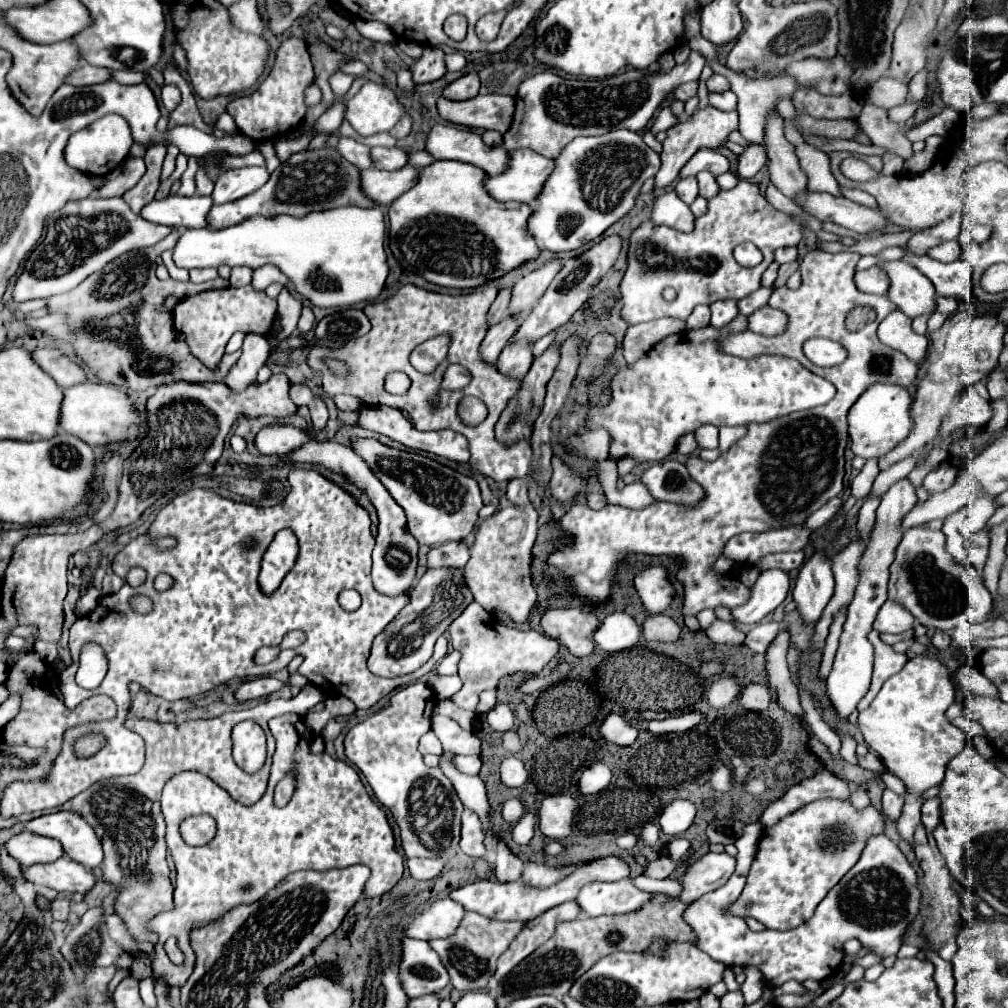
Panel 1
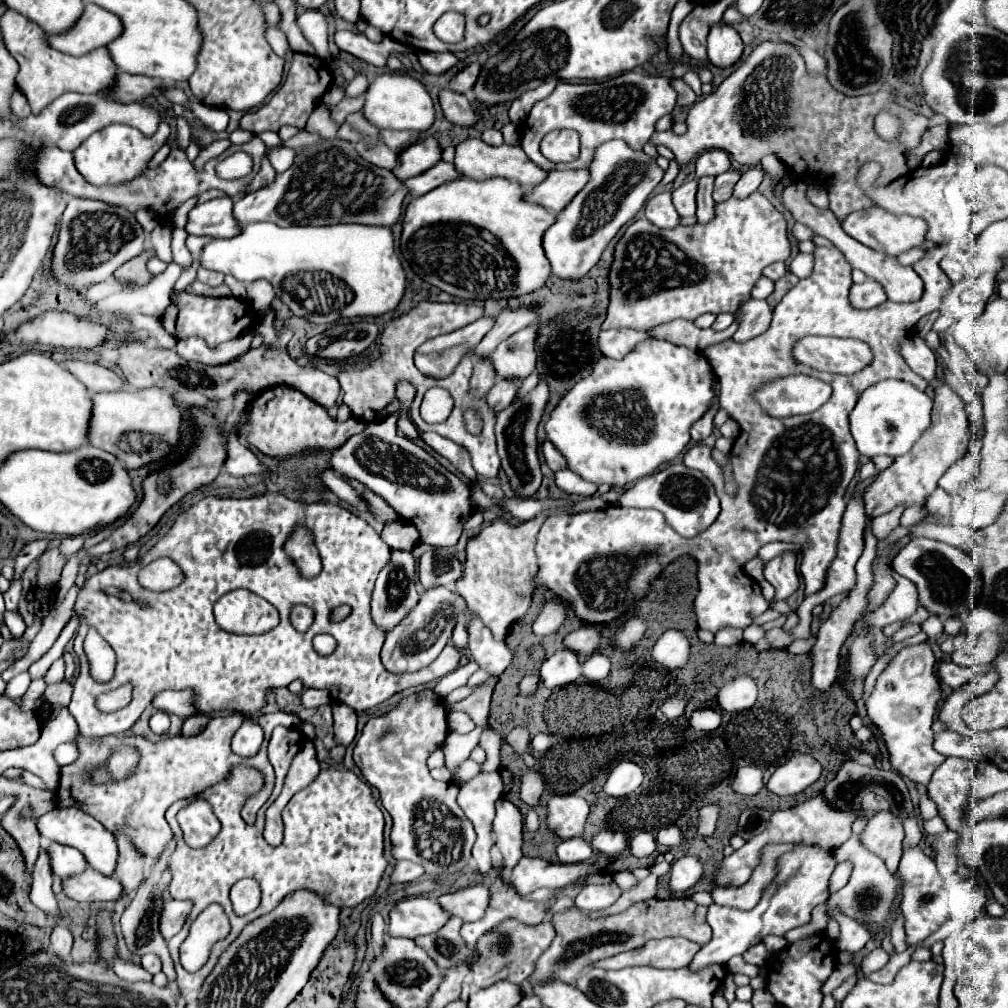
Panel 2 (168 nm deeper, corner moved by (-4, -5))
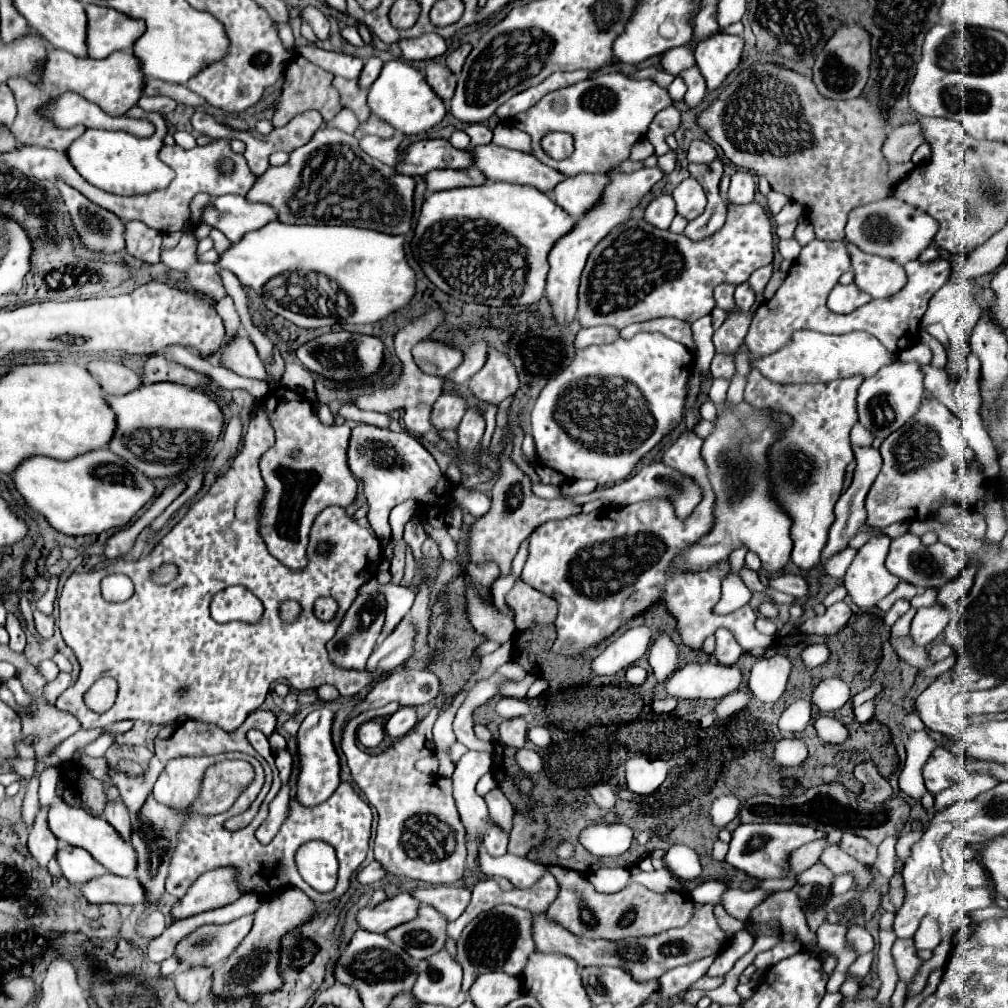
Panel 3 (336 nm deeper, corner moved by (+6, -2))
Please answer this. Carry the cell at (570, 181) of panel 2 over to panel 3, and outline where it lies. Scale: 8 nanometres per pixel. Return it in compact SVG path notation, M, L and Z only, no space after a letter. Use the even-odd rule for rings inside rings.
M582 173L566 177L562 183L558 183L558 187L552 189L552 197L554 203L558 203L570 217L578 219L586 209L590 209L600 199L600 193L606 183L608 177L600 173Z

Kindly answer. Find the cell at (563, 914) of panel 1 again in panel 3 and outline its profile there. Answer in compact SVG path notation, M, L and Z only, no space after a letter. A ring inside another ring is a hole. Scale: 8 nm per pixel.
M498 905L476 919L472 919L458 939L458 961L464 969L464 981L462 989L468 991L470 985L478 979L478 975L488 971L504 971L508 975L522 975L526 967L526 959L536 951L534 939L532 939L532 915L528 911L522 911L514 905Z

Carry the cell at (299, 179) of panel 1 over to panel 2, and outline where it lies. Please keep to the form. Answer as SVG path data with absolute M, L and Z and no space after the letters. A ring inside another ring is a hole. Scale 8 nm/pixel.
M332 138L300 150L294 166L278 174L272 184L236 200L234 214L240 226L266 220L278 226L366 224L392 228L402 220L402 202L406 196L408 188L392 170L366 162L352 142Z

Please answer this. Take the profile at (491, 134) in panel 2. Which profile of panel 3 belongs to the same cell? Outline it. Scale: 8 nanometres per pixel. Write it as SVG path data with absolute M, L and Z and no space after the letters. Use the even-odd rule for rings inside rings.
M474 123L466 127L466 133L470 135L472 143L470 145L486 145L492 141L492 131L484 123Z

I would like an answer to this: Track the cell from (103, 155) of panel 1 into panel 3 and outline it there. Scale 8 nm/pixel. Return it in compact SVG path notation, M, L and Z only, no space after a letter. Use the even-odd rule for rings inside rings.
M146 113L144 115L148 121L154 123L156 133L148 139L138 139L126 131L106 131L106 129L86 129L70 147L68 147L68 159L74 165L74 169L94 187L114 193L114 195L140 195L140 193L148 193L154 189L162 189L168 187L170 181L174 179L174 171L170 167L166 167L160 159L158 159L158 151L162 149L162 139L166 135L166 121L162 119L160 113Z

